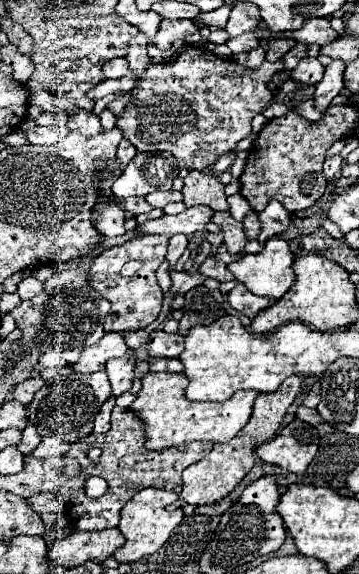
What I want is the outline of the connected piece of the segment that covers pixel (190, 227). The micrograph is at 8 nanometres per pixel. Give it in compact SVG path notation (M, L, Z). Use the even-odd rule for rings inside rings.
M193 206L175 216L161 216L159 220L149 220L139 226L143 234L163 234L171 238L173 234L195 234L203 232L211 222L213 212L207 206Z

